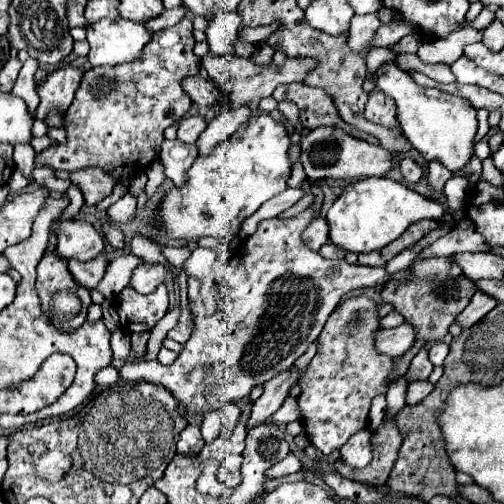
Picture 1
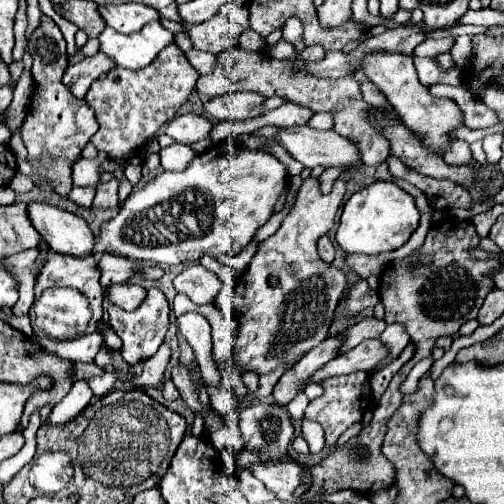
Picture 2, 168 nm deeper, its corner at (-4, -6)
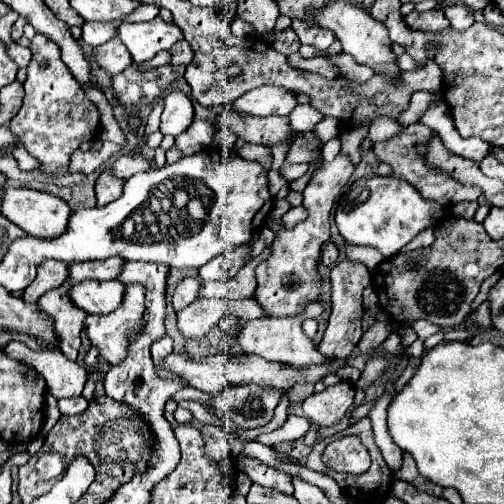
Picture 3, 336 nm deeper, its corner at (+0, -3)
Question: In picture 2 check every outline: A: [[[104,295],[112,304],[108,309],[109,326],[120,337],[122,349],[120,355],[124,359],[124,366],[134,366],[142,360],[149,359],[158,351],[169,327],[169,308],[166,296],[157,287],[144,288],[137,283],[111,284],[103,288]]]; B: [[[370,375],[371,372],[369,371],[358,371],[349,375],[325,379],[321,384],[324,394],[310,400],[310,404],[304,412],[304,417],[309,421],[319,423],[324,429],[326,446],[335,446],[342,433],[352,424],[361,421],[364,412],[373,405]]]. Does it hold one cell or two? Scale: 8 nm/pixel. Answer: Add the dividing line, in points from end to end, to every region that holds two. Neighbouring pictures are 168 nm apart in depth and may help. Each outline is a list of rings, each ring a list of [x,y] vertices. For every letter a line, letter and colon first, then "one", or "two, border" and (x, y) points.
A: two, border (147, 290), (143, 300), (131, 310), (124, 310), (114, 304), (112, 305)
B: one

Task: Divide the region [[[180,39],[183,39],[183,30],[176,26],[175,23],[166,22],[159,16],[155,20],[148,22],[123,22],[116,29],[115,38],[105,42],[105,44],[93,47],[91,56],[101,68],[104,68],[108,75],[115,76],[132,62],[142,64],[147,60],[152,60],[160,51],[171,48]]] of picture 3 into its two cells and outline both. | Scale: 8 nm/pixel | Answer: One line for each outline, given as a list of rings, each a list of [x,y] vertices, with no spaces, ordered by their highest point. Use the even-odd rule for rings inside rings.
[[[157,16],[148,22],[120,23],[115,38],[124,44],[132,62],[142,64],[183,39],[183,30],[175,23],[166,22]]]
[[[116,38],[100,46],[93,47],[91,56],[110,76],[122,72],[125,67],[132,63],[132,57],[128,50]]]

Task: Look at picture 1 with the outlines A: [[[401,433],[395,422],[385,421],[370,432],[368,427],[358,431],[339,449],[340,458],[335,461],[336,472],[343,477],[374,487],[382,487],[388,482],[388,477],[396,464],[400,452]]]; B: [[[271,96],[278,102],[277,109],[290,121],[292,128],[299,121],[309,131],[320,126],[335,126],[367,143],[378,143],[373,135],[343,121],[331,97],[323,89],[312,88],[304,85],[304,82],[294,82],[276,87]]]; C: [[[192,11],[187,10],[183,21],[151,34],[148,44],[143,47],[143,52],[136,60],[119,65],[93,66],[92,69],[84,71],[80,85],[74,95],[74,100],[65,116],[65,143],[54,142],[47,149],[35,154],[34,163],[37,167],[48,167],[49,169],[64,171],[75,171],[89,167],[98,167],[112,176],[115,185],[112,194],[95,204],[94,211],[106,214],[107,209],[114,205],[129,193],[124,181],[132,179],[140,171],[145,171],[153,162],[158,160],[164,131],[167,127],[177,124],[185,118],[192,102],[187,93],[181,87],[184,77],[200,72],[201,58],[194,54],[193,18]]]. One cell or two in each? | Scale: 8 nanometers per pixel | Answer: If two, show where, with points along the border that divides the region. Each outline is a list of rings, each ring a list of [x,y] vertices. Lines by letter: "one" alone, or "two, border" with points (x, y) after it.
A: two, border (373, 432), (370, 439), (372, 456), (366, 464), (355, 468), (339, 461)
B: two, border (278, 102), (284, 99), (290, 100), (299, 110), (300, 120)
C: one

